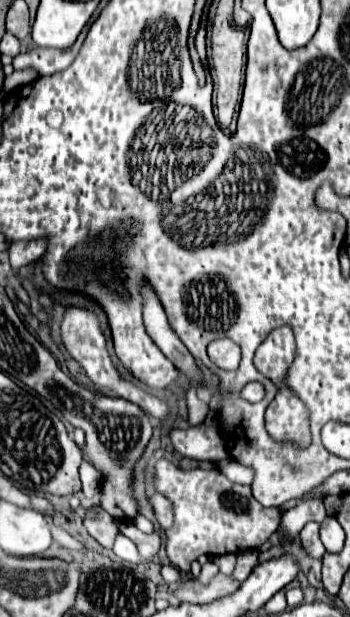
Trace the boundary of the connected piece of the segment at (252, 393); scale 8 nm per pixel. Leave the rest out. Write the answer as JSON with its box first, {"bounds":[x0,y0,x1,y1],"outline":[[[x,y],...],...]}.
{"bounds":[239,383,263,403],"outline":[[[247,383],[241,391],[239,391],[239,397],[249,401],[249,403],[255,403],[259,401],[259,397],[263,397],[263,385],[261,383]]]}

